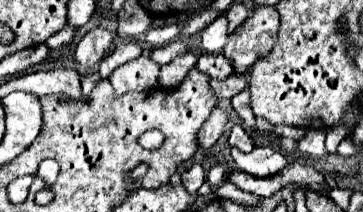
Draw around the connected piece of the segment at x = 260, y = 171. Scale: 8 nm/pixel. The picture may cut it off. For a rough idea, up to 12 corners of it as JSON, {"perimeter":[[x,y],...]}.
{"perimeter":[[231,148],[239,170],[257,178],[275,176],[287,158],[271,148],[249,154]]}

